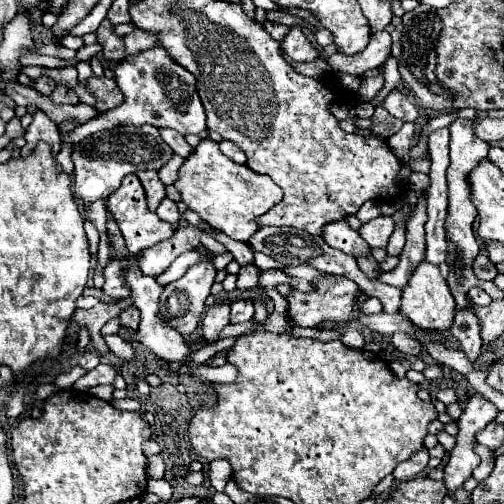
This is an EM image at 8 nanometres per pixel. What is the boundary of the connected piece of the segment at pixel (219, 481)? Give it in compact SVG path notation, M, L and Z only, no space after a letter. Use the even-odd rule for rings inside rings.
M214 459L210 461L208 465L208 475L210 475L210 483L216 491L224 493L224 487L226 487L226 481L230 479L232 475L232 465L228 463L228 459Z

